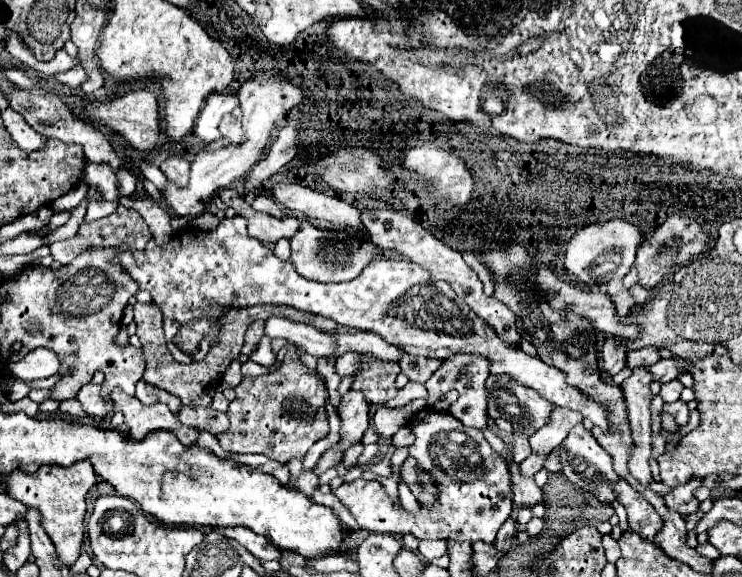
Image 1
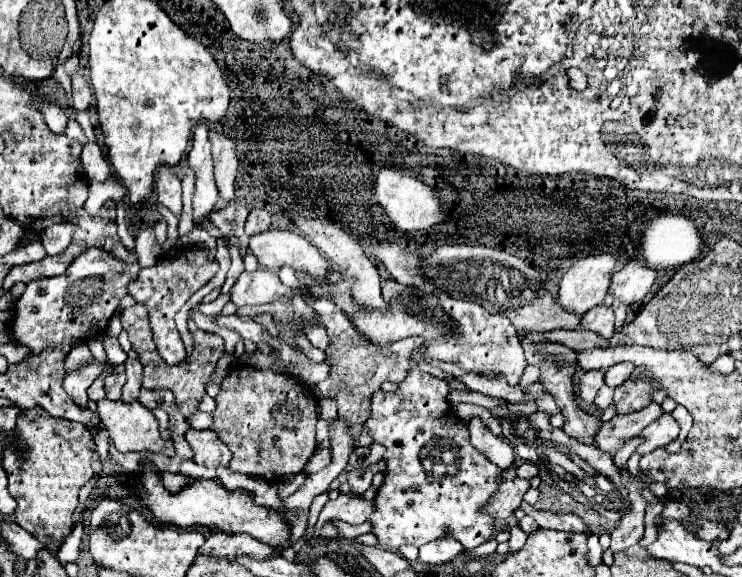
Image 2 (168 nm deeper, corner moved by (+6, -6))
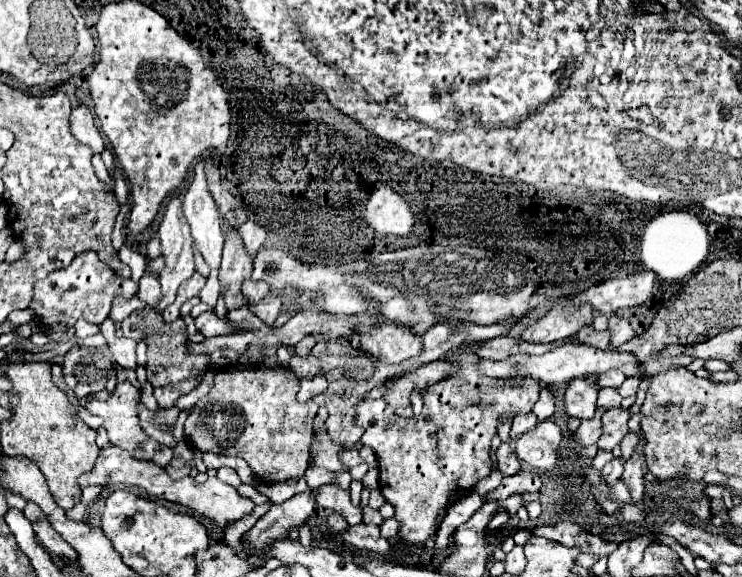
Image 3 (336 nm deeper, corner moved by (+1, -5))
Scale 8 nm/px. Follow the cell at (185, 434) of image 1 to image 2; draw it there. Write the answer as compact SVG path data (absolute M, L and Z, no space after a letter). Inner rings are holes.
M100 399L98 401L98 415L102 419L102 427L110 431L112 443L120 453L130 453L130 451L152 451L152 453L162 453L168 457L174 457L174 443L170 439L160 437L160 427L158 419L154 417L152 411L144 409L138 401L124 403L124 401L110 401L110 399Z

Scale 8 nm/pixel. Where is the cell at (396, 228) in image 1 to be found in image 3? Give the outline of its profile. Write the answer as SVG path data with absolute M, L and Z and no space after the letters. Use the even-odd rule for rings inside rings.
M473 344L445 354L445 358L455 362L457 376L425 390L425 406L419 416L395 416L381 398L361 400L355 408L353 422L365 430L361 444L373 448L379 460L381 492L395 506L395 518L401 522L397 538L411 544L433 536L437 514L463 494L469 494L491 472L489 448L501 418L531 412L541 392L541 386L533 378L523 378L525 386L511 386L505 380L479 376L479 356L463 352L467 346Z

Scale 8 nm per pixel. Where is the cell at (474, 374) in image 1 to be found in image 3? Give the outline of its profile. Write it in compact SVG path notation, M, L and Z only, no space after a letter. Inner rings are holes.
M505 442L501 444L501 448L497 450L497 462L499 462L499 472L503 476L511 476L511 474L517 474L521 470L521 464L519 464L519 458L517 454L511 450L511 446Z

